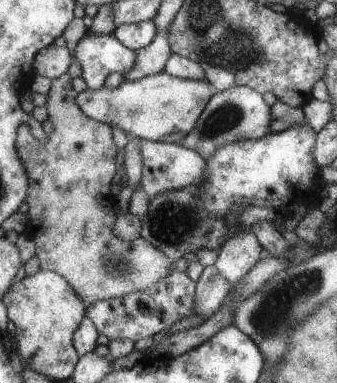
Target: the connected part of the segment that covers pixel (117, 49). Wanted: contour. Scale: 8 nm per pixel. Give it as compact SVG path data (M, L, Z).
M90 34L76 44L72 57L81 66L81 77L90 90L100 90L112 72L126 74L136 64L136 51L125 47L114 34Z

